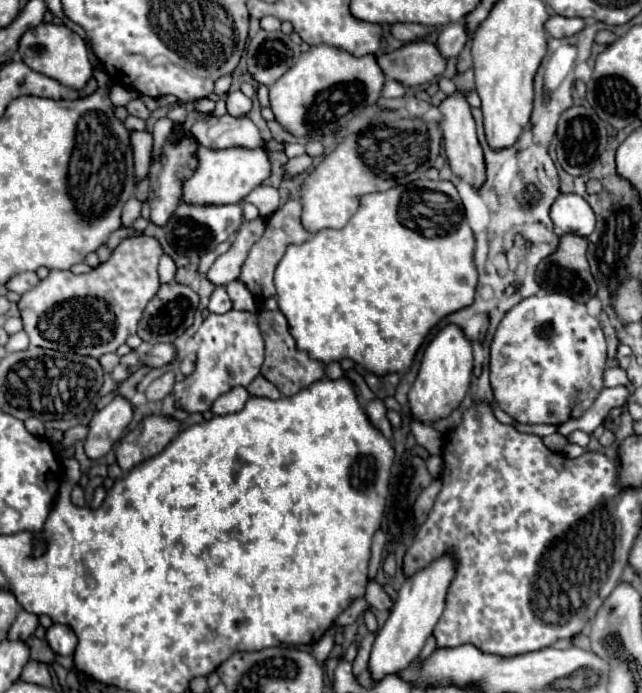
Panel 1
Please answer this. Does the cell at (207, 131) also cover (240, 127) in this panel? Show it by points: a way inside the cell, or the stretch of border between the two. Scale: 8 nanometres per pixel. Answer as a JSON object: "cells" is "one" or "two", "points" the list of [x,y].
{"cells":"one","points":[[223,127]]}

